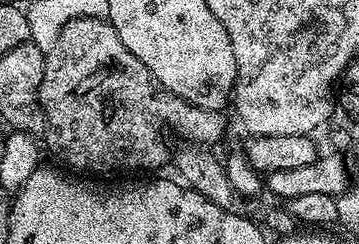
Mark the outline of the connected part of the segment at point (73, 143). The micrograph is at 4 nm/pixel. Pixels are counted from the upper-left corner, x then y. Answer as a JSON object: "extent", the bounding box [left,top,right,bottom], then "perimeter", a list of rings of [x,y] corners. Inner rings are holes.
{"extent":[37,16,226,172],"perimeter":[[[84,16],[83,18],[75,18],[71,22],[67,22],[67,26],[63,26],[59,38],[55,38],[55,42],[45,54],[43,82],[41,83],[41,88],[37,91],[37,96],[41,100],[41,109],[45,111],[44,147],[48,151],[50,148],[63,163],[70,164],[73,168],[82,168],[85,172],[113,172],[116,168],[121,172],[149,172],[152,168],[163,167],[168,160],[169,163],[171,160],[169,144],[165,141],[165,132],[174,132],[179,139],[185,140],[181,142],[188,142],[193,146],[217,146],[213,144],[219,143],[225,136],[226,113],[224,111],[212,112],[211,110],[203,110],[199,106],[195,106],[191,102],[187,102],[161,87],[147,70],[147,66],[143,66],[143,62],[139,62],[139,58],[135,58],[135,54],[131,54],[131,50],[127,50],[127,46],[123,46],[123,42],[119,42],[119,34],[115,34],[115,30],[109,24],[108,19],[105,18],[87,18]]]}

